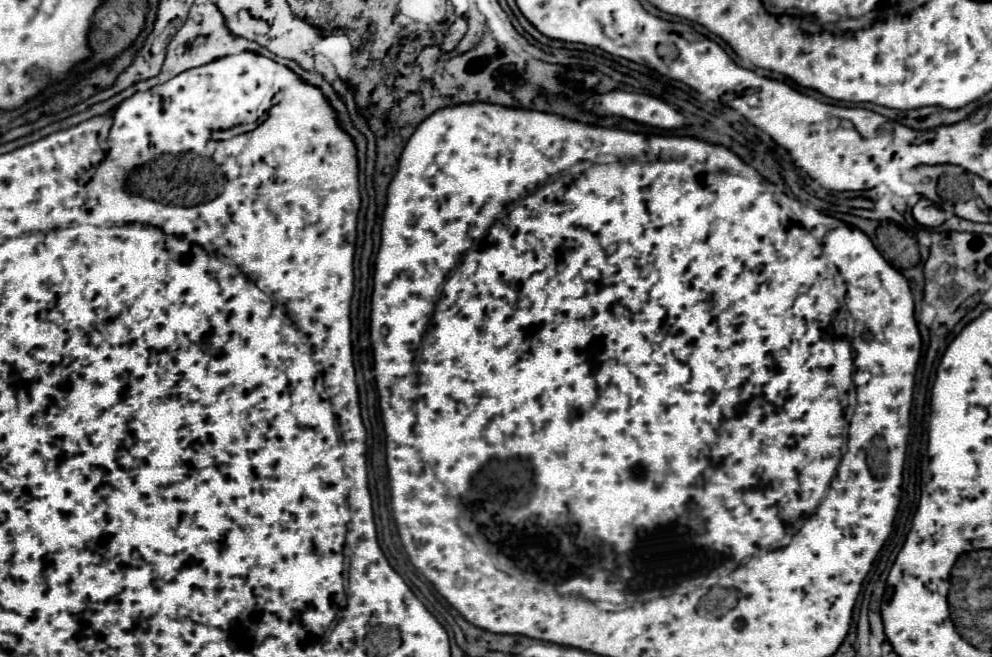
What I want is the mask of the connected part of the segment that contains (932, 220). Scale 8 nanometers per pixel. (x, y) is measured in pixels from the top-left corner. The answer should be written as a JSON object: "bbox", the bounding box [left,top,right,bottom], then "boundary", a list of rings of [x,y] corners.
{"bbox":[913,198,945,228],"boundary":[[[921,198],[913,206],[913,218],[925,228],[937,228],[945,222],[945,212],[939,206],[935,206],[931,200]]]}

